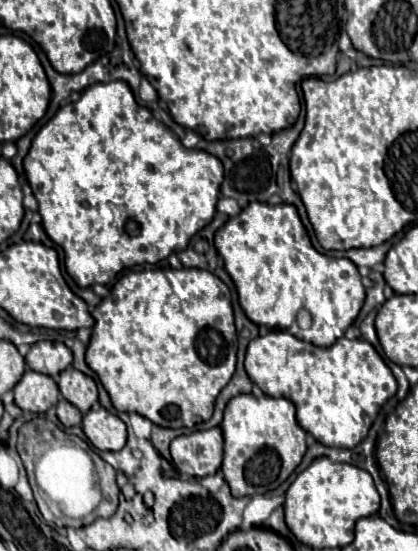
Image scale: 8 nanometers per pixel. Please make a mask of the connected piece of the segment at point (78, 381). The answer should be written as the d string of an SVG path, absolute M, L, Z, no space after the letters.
M72 366L60 374L58 388L60 388L60 394L70 404L74 404L82 414L86 414L92 408L92 404L98 400L96 382Z

